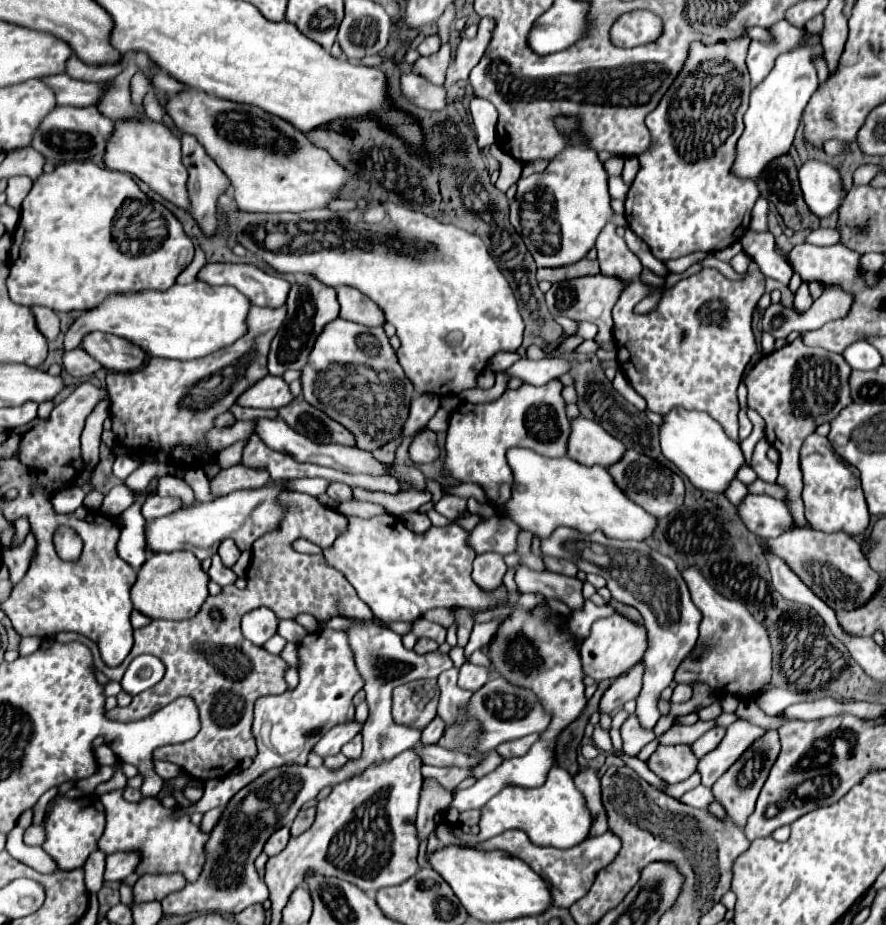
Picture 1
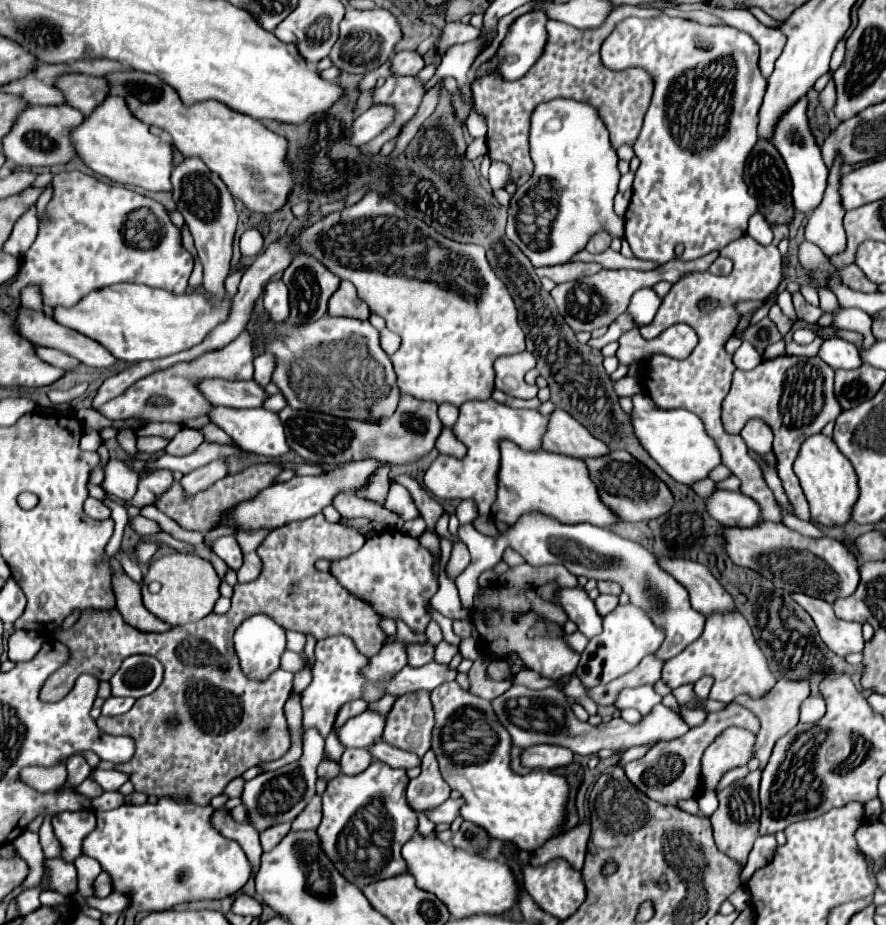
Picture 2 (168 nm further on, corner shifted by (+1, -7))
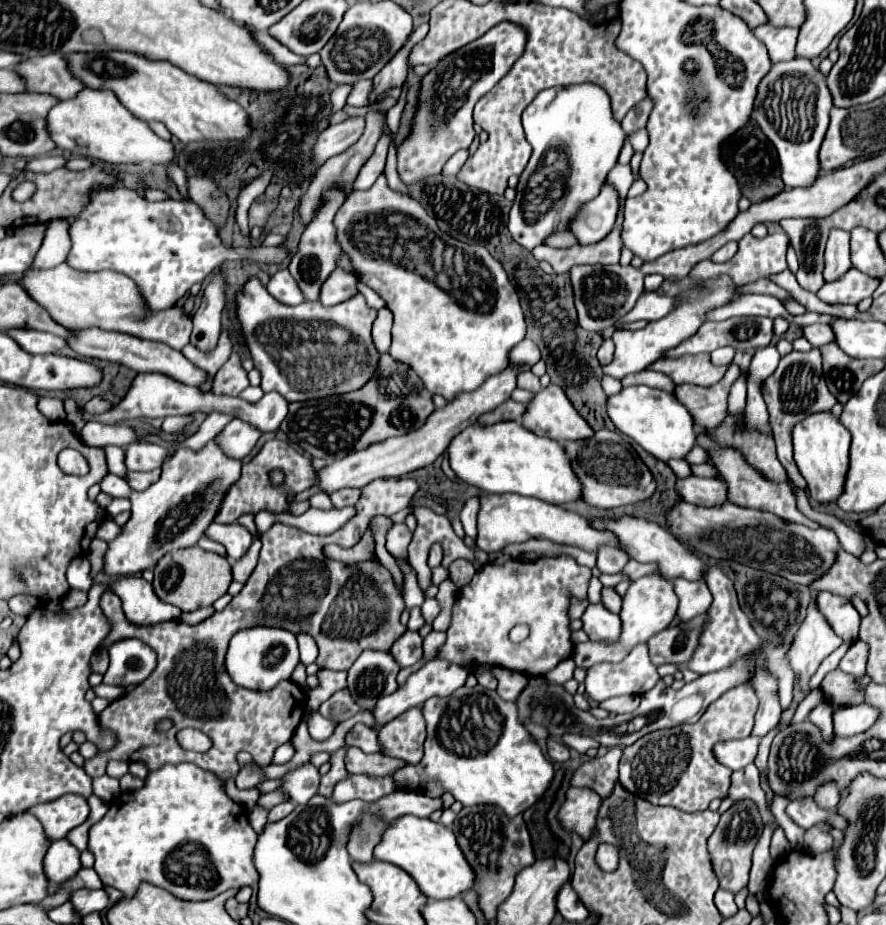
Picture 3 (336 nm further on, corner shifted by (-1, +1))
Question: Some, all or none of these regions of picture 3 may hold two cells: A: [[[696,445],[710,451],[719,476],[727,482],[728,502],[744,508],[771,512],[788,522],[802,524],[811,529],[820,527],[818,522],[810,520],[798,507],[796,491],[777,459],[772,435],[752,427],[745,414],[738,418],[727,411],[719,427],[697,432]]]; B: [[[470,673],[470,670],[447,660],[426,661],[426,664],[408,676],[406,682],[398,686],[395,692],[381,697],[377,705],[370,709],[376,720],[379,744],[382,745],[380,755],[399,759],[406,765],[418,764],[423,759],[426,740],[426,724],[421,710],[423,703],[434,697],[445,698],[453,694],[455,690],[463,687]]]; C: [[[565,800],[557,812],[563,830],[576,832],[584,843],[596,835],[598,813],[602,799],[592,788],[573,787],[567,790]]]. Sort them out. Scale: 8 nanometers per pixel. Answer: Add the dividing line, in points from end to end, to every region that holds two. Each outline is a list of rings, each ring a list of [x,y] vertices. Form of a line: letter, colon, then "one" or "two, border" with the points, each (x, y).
A: two, border (702, 430), (718, 447), (735, 449), (766, 479), (788, 482)
B: two, border (420, 707), (411, 707), (382, 723), (377, 728)
C: one

